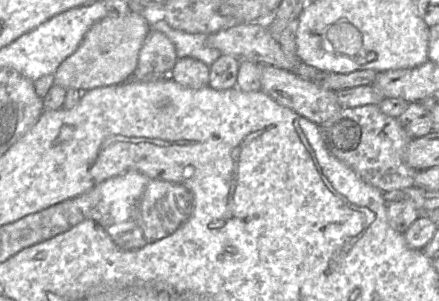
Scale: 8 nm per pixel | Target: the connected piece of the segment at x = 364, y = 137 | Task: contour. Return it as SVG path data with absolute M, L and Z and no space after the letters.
M377 105L343 108L319 127L323 140L331 154L351 168L367 184L378 188L382 192L414 186L415 175L420 170L411 168L404 161L404 152L411 138L396 118L384 114Z

